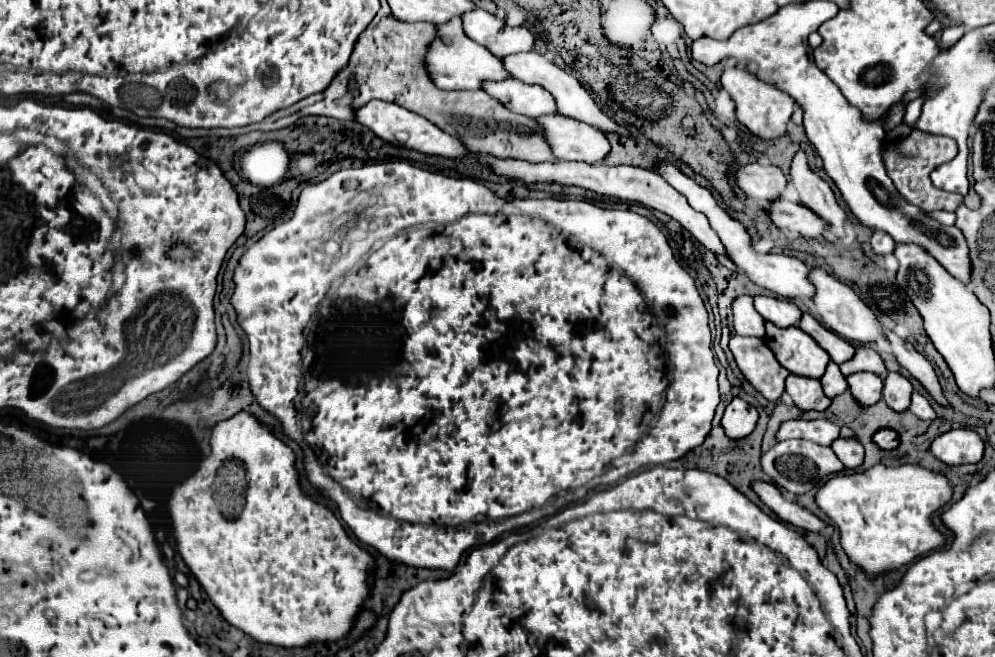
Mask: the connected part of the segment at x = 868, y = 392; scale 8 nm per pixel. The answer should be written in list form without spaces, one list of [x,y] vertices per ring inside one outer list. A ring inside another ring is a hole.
[[[859,371],[847,377],[849,389],[853,393],[853,397],[861,403],[861,405],[873,405],[875,401],[881,399],[881,389],[883,389],[883,379],[875,373],[869,371]]]

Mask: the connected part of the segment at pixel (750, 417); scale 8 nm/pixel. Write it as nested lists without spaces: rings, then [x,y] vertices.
[[[735,397],[725,407],[725,415],[721,419],[723,429],[731,439],[747,437],[755,429],[755,423],[757,423],[757,409],[739,397]]]

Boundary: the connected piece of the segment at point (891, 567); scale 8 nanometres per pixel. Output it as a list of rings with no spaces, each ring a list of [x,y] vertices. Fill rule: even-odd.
[[[873,465],[863,473],[851,475],[833,475],[817,493],[815,503],[817,507],[827,513],[827,517],[839,527],[839,541],[843,551],[847,553],[849,561],[865,573],[867,579],[875,579],[889,571],[897,571],[905,563],[913,561],[915,557],[939,549],[945,545],[945,535],[935,529],[933,513],[945,505],[953,495],[949,479],[941,473],[933,473],[921,465],[899,465],[899,467],[885,467]]]

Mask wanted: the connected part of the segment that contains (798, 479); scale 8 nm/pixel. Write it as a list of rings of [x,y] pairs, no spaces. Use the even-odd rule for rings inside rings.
[[[789,439],[789,441],[773,445],[767,453],[761,455],[761,469],[773,479],[777,487],[783,487],[797,495],[797,493],[809,491],[811,487],[821,483],[825,477],[839,473],[843,469],[843,463],[839,463],[831,447],[823,447],[813,441],[803,441],[803,439]]]

